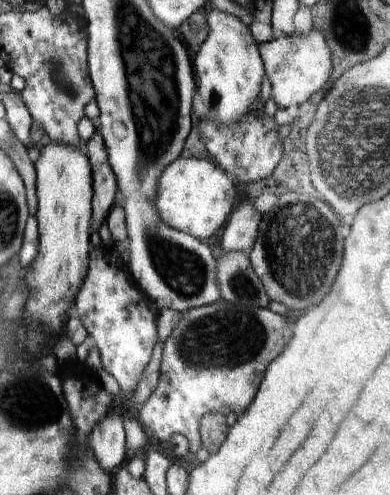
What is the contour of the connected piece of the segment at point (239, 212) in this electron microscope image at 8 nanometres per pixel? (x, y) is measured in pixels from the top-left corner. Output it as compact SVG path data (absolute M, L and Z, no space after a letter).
M242 201L236 210L231 212L230 220L222 232L220 244L225 252L242 251L249 256L256 237L262 214L254 207L252 201Z

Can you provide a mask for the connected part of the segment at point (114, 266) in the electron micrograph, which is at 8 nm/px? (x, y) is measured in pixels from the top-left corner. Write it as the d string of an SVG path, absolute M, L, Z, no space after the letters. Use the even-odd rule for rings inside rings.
M114 240L102 241L101 245L92 248L86 278L75 304L80 322L100 352L103 368L118 382L120 392L116 397L121 406L126 442L130 449L138 452L145 445L146 437L139 421L127 411L127 400L134 394L150 362L154 345L159 340L156 322L158 309L133 282L126 265L126 248L126 243Z

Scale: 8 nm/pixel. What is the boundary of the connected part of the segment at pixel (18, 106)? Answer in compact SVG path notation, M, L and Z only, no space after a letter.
M11 88L3 95L2 104L4 104L6 110L4 119L9 122L16 138L28 149L32 156L36 156L43 142L38 142L38 146L33 143L30 131L34 120L24 104L20 92Z

